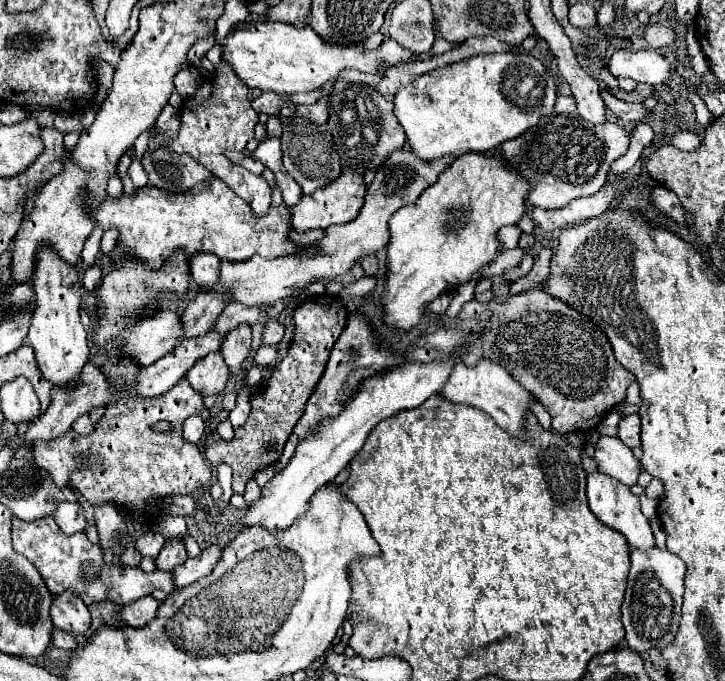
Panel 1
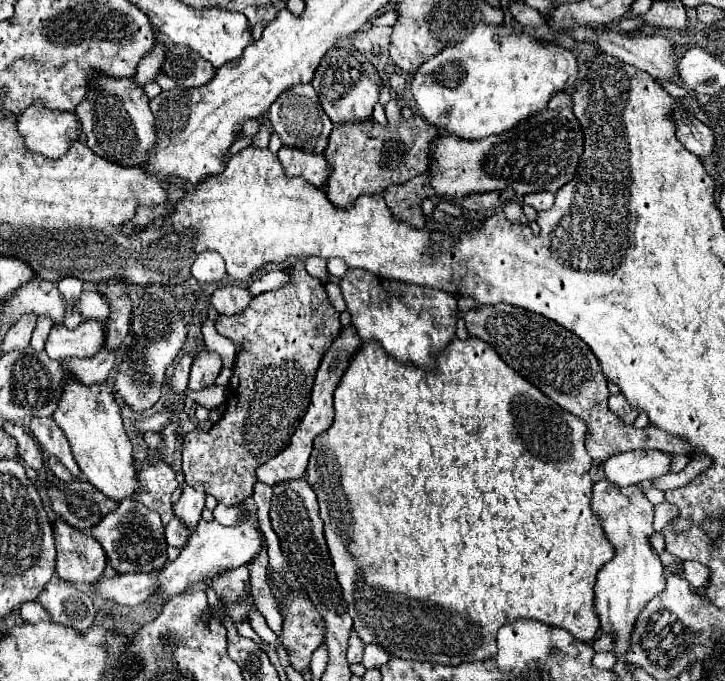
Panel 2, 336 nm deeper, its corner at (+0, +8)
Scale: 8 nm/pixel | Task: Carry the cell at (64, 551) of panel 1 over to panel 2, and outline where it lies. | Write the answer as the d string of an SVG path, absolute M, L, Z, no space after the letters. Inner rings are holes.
M63 520L53 522L53 534L57 546L57 578L73 584L95 584L103 576L107 564L101 544L87 530L75 530L73 526L67 526Z

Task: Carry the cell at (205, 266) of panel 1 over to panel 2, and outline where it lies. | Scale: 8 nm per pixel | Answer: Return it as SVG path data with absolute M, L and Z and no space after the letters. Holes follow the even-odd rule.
M201 252L193 266L191 266L191 274L205 284L219 284L225 280L227 270L225 270L225 262L219 254L215 252Z

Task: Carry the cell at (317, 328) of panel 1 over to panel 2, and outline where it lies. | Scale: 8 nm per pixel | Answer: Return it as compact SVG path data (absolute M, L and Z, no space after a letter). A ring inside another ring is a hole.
M301 260L291 268L291 276L293 276L293 282L289 286L255 296L251 306L243 310L243 314L221 316L215 324L219 334L231 338L237 344L239 354L233 366L231 382L227 386L227 408L221 420L215 422L209 432L193 430L185 436L183 474L189 486L197 486L197 484L203 486L207 494L215 496L217 502L225 506L233 506L235 502L241 502L247 496L251 496L253 484L257 482L255 468L265 464L273 456L281 454L281 450L289 446L291 434L295 432L299 420L303 418L307 410L311 386L313 386L321 356L325 354L325 350L331 346L331 342L341 330L339 312L331 306L331 300L325 292L323 282L317 278L311 278Z

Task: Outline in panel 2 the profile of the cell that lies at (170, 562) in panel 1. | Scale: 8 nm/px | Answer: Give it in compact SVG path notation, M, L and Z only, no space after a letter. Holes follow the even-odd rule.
M185 486L181 498L173 504L173 514L191 530L201 520L201 512L205 506L205 492L201 486L191 488Z

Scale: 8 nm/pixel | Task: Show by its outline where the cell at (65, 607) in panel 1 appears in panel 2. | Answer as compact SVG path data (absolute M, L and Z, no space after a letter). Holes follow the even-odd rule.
M57 576L45 586L37 602L51 614L51 620L57 624L73 626L77 630L87 630L95 620L95 608L89 594L77 590L73 584L59 580Z

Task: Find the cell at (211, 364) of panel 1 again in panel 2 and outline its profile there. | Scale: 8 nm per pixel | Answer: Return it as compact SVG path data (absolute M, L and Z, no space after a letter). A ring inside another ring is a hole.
M201 350L195 354L191 376L189 376L189 390L203 390L211 384L215 384L215 378L221 372L221 356L211 350Z

